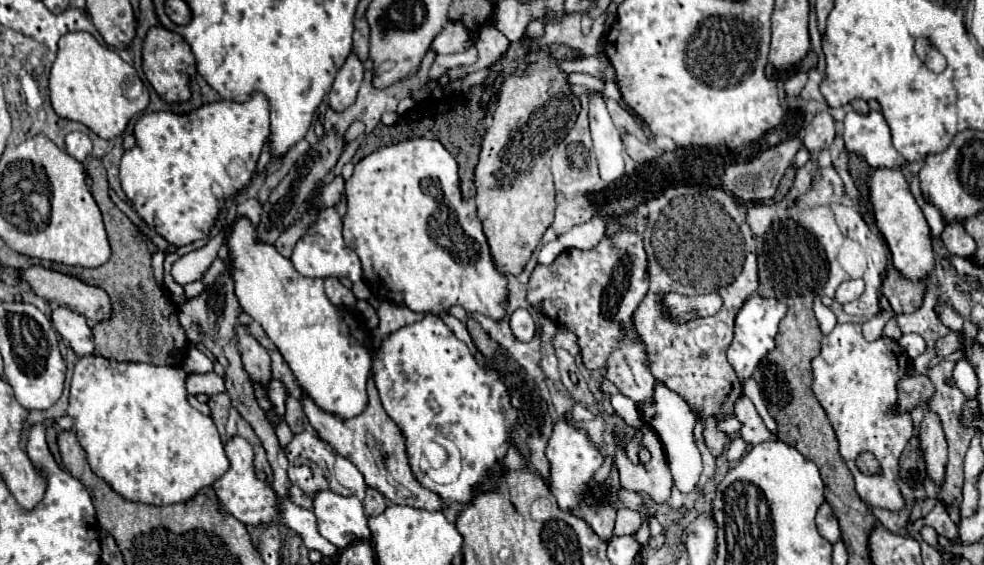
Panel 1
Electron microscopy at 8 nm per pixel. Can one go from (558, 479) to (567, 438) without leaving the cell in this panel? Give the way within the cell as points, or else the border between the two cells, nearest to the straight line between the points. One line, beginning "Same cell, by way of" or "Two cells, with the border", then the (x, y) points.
Same cell, by way of (561, 457)

